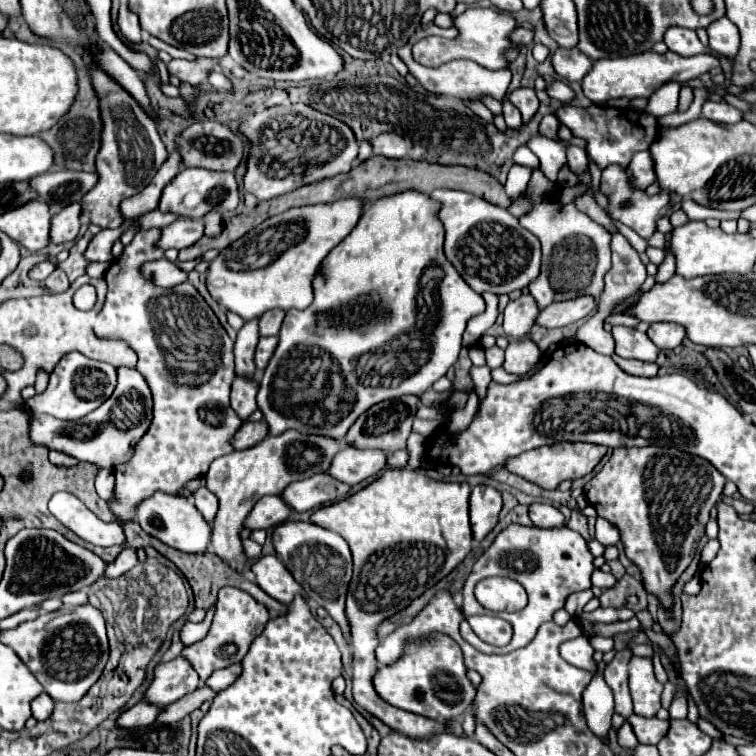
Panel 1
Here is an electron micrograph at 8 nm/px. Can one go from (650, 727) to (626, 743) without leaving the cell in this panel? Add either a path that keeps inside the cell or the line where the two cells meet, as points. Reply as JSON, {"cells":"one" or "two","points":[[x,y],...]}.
{"cells":"two","points":[[626,720],[630,723],[630,726],[632,726],[634,734],[636,735],[636,738],[639,740],[639,744]]}

